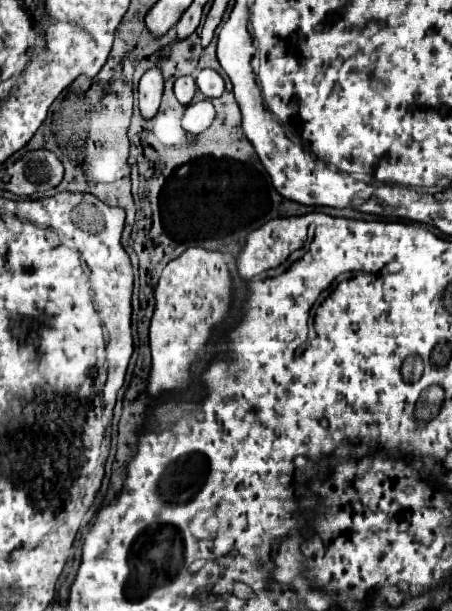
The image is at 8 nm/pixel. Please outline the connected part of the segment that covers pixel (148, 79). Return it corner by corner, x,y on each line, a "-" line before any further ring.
158,67
148,69
138,83
138,101
140,101
140,113
144,119
150,119
156,115
160,97
162,97
162,89
164,89
162,71

